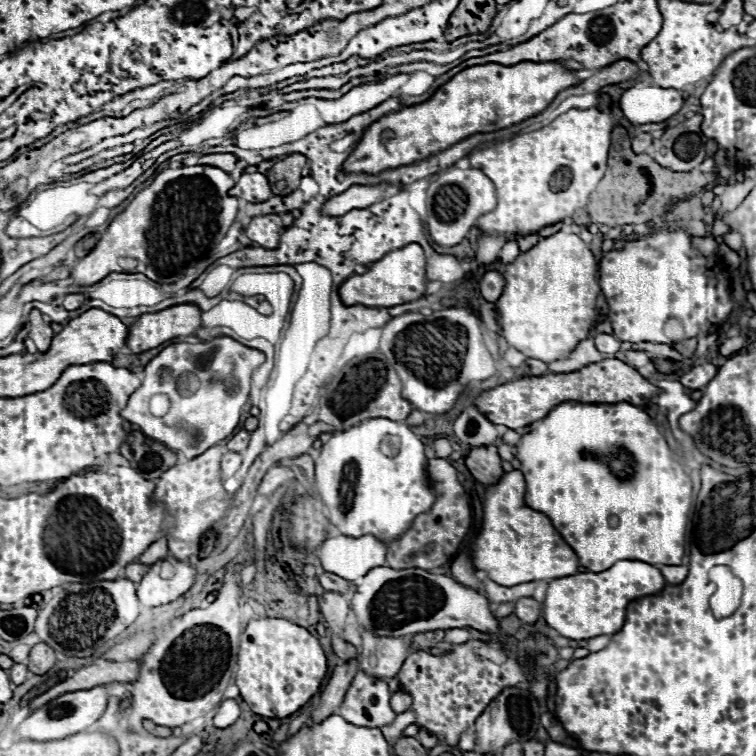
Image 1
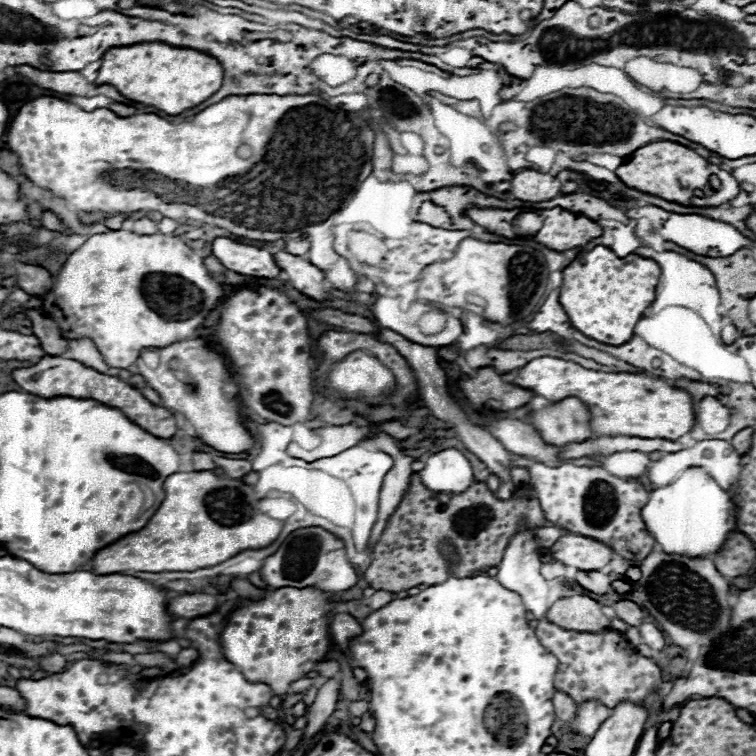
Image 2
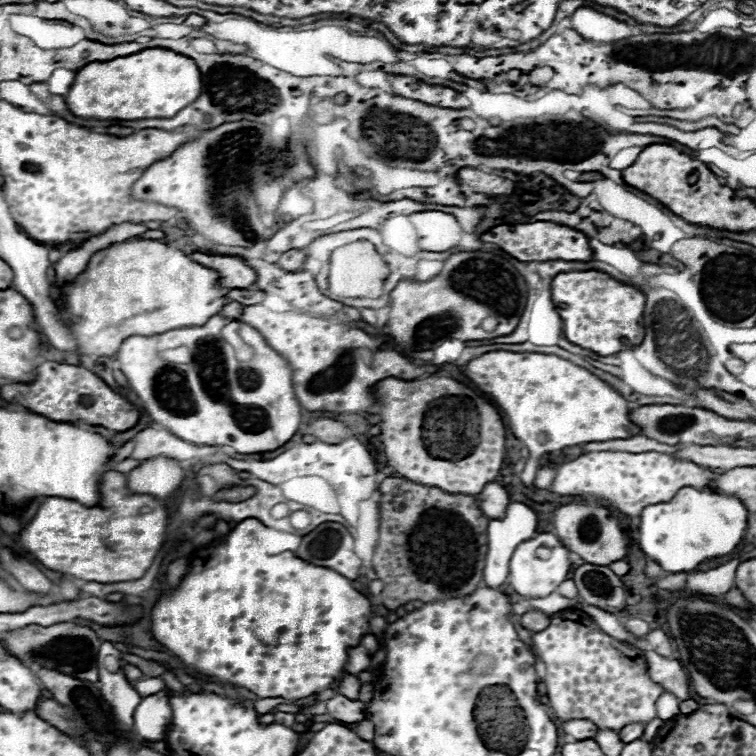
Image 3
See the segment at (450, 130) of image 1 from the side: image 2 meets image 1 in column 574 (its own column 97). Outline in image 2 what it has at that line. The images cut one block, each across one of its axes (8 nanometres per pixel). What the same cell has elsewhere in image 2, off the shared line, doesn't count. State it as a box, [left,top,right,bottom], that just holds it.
[94,42,222,116]

